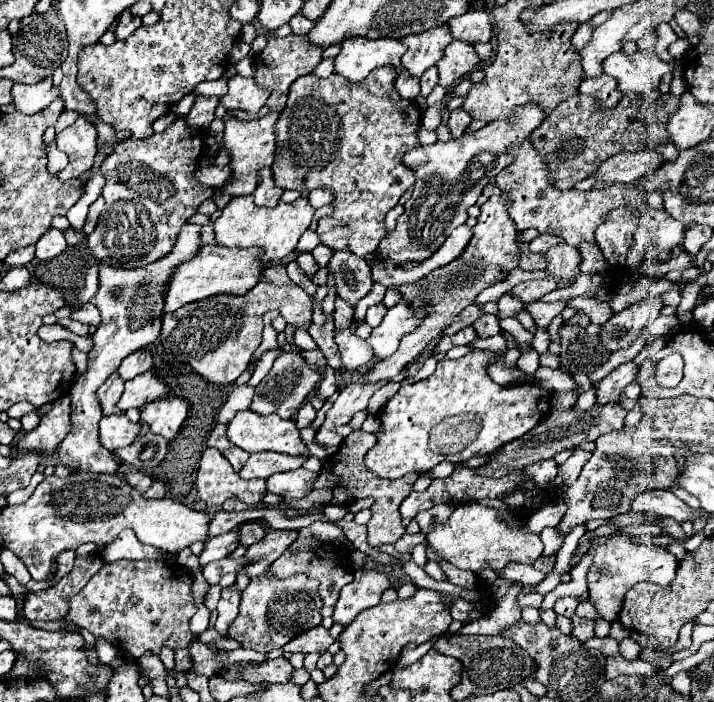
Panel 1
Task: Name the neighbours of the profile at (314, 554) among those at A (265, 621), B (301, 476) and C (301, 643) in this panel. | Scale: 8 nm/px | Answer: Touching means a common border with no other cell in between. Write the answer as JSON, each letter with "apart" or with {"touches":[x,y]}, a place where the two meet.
{"A":{"touches":[307,577]},"B":"apart","C":"apart"}

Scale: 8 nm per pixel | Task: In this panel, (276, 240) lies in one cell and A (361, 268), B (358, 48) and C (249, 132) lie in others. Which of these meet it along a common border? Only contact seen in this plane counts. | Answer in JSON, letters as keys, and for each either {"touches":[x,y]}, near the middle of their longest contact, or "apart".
{"A":"apart","B":"apart","C":{"touches":[241,195]}}

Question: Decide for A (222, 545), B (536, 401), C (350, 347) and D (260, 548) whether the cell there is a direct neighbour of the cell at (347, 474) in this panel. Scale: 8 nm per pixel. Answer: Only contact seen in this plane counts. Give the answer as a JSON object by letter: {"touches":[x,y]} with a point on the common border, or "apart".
{"A":"apart","B":{"touches":[381,476]},"C":"apart","D":"apart"}

